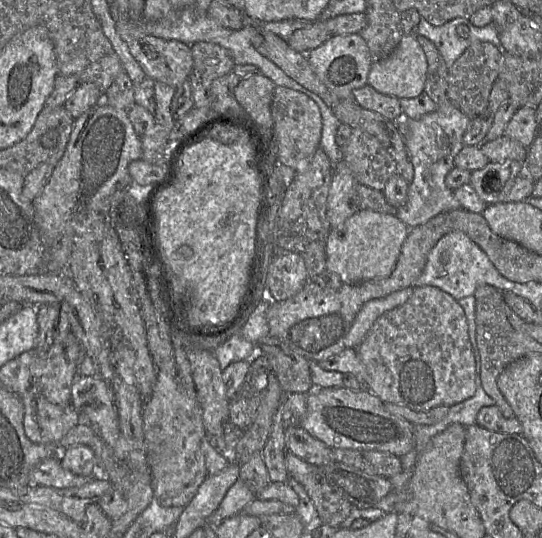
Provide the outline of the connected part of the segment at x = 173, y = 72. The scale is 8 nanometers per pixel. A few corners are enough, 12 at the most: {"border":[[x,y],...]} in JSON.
{"border":[[117,19],[117,33],[147,77],[176,89],[189,79],[191,47]]}

